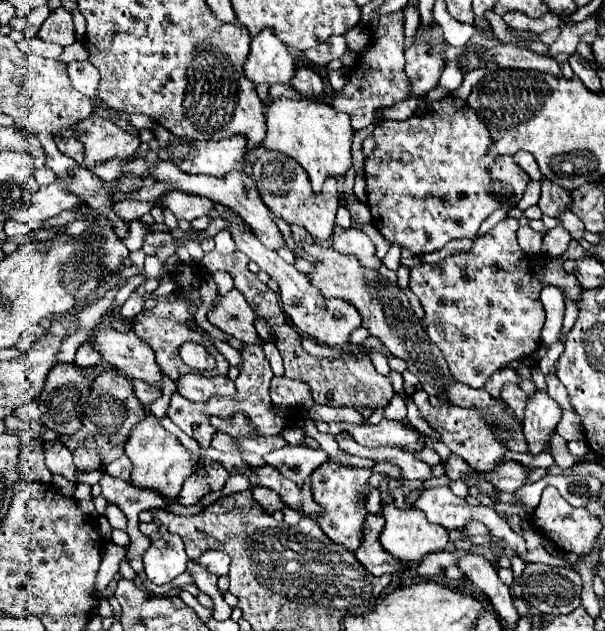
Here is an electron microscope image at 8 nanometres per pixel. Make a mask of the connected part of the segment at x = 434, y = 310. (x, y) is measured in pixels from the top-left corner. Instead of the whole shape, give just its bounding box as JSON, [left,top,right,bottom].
[410,216,582,388]

